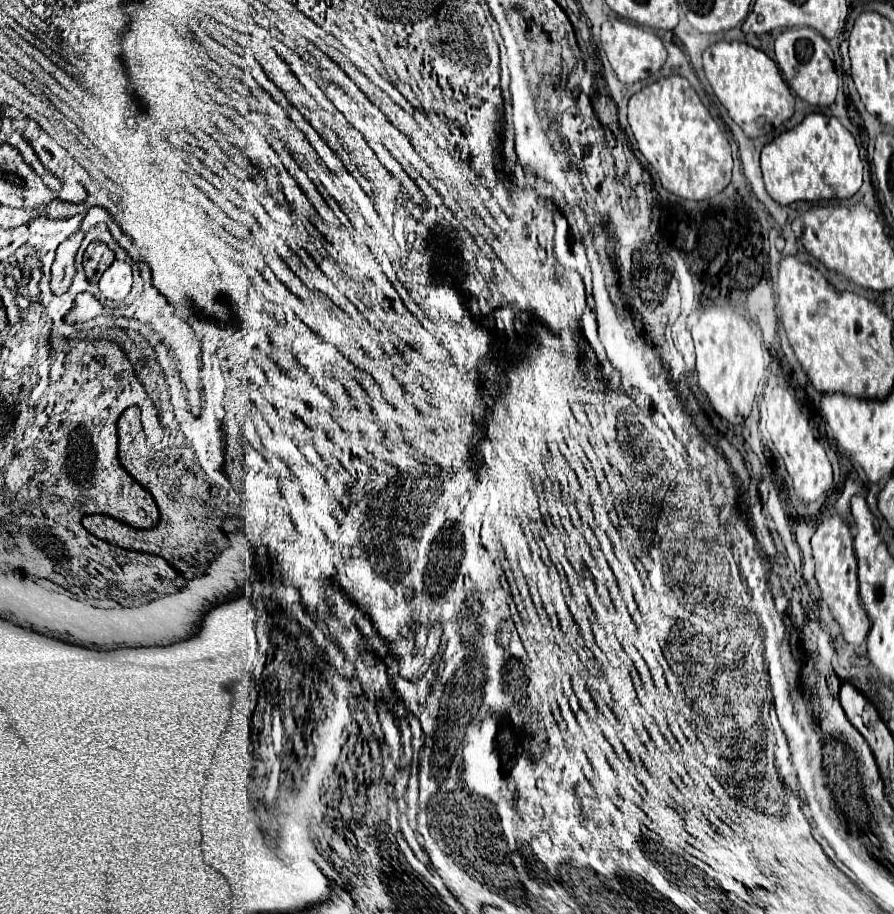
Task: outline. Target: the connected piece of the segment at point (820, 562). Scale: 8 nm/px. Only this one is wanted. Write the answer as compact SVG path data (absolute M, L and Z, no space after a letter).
M837 514L825 518L813 538L811 538L811 546L813 546L813 556L815 556L815 578L819 582L823 600L827 602L833 618L839 622L841 626L841 634L849 644L859 646L869 628L871 622L867 618L867 612L863 610L861 598L859 598L859 582L857 582L857 558L855 558L854 539L849 532L849 525L845 524Z

